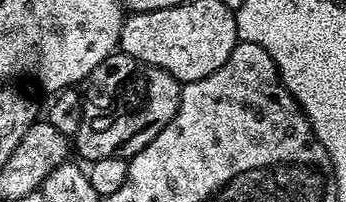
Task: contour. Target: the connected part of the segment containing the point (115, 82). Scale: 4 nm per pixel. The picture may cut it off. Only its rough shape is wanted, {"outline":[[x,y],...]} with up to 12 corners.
{"outline":[[128,55],[85,81],[78,158],[131,160],[173,121],[179,80]]}

